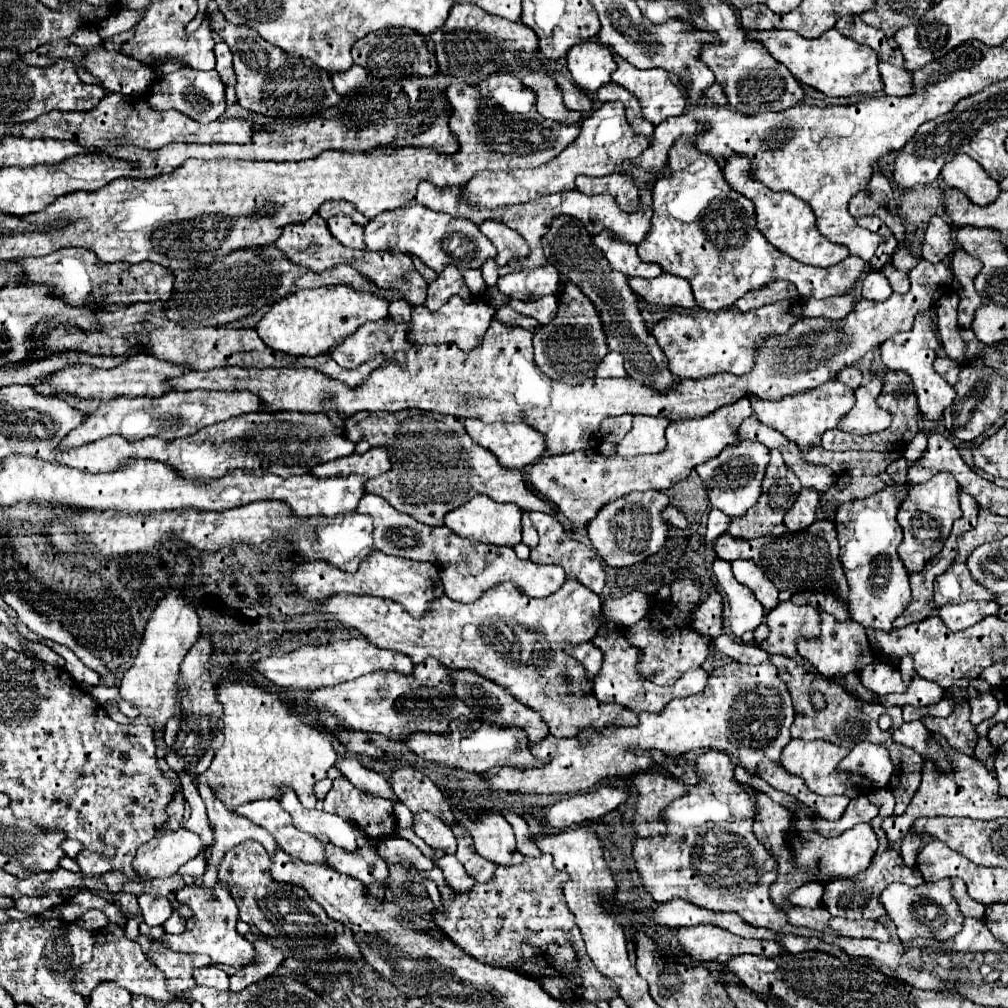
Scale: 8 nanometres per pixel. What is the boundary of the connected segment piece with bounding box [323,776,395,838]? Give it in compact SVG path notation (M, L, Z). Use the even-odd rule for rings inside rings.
M343 776L333 780L333 788L323 800L323 810L351 818L367 836L373 838L385 838L395 832L393 802L361 792Z

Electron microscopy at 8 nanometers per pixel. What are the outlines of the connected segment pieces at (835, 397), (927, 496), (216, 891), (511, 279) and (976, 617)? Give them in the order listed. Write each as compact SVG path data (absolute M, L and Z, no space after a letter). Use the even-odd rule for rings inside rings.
M835 380L835 382L827 382L815 390L807 390L807 394L797 394L791 398L783 398L779 402L771 402L771 400L763 400L757 398L753 394L747 394L747 398L753 404L753 412L759 418L761 424L779 430L783 436L787 436L789 440L793 440L803 452L819 446L821 444L821 436L825 430L831 430L837 426L837 422L841 420L841 416L845 416L851 406L855 404L855 394L853 388L845 386L843 382Z
M949 472L935 474L927 484L909 486L909 496L903 500L897 522L903 528L903 542L899 546L899 556L909 572L923 570L925 562L941 552L945 540L951 532L953 522L961 516L959 496L957 496L957 480Z
M221 882L213 890L205 890L201 886L185 886L183 890L179 890L177 900L183 904L191 904L195 924L179 936L163 934L161 944L167 950L185 952L185 954L207 954L213 960L213 964L235 966L235 968L253 962L255 948L237 932L237 928L235 928L235 924L239 920L237 906L235 906L235 900L231 898L229 890Z
M553 264L535 270L515 270L497 280L497 288L507 296L519 296L523 300L539 300L555 294L559 288L559 270Z
M971 600L971 602L965 602L965 604L951 604L951 606L939 608L939 616L947 622L949 630L969 628L975 622L983 620L985 616L991 616L991 614L997 614L997 612L999 612L999 606L993 600L989 600L989 602Z

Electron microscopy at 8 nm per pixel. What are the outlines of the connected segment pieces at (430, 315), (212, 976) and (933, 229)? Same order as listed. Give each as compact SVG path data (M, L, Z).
M451 296L449 302L445 302L437 312L429 312L427 306L413 306L411 308L411 326L407 330L407 338L413 344L443 344L443 342L453 342L461 350L469 352L475 346L483 342L483 336L493 320L495 308L487 306L483 300L473 300L467 302L459 296Z
M219 966L197 968L197 970L193 970L193 978L195 978L195 984L199 984L199 986L209 986L209 988L217 988L217 990L229 990L229 976Z
M933 214L923 240L923 258L927 262L941 262L951 250L953 250L951 226L943 216Z

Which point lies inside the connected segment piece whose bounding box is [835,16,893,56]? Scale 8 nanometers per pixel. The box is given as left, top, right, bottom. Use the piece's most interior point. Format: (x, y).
(853, 27)

